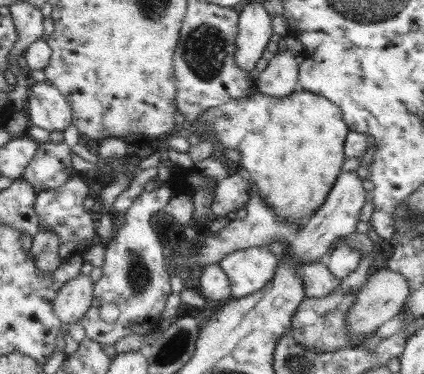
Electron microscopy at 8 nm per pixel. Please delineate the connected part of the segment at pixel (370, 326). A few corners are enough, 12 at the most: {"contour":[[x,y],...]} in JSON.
{"contour":[[389,268],[367,275],[345,314],[361,336],[403,308],[407,280]]}

